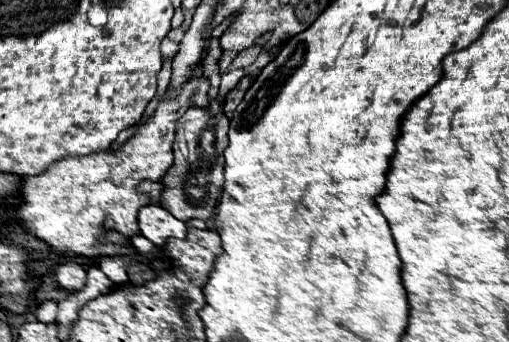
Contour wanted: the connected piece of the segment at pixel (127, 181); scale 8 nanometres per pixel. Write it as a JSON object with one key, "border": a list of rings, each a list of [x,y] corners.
{"border":[[[197,68],[191,74],[191,80],[183,86],[181,94],[177,98],[167,98],[163,96],[163,100],[159,102],[155,114],[139,126],[139,130],[117,150],[101,150],[97,154],[89,154],[89,156],[69,156],[63,158],[55,164],[51,164],[43,174],[39,176],[25,176],[23,178],[23,206],[19,212],[19,218],[27,224],[27,230],[31,234],[35,234],[39,240],[47,242],[53,248],[65,250],[65,252],[73,252],[79,256],[119,256],[119,254],[129,254],[127,248],[121,246],[113,246],[109,242],[101,242],[101,234],[109,228],[119,230],[121,234],[125,234],[127,238],[139,234],[139,226],[137,226],[137,212],[141,206],[151,204],[151,200],[143,194],[139,194],[135,188],[141,180],[161,180],[163,174],[167,172],[167,168],[173,164],[173,140],[175,140],[175,126],[177,120],[181,118],[181,114],[191,106],[207,106],[209,98],[207,98],[207,86],[199,86],[199,78],[201,70]]]}

